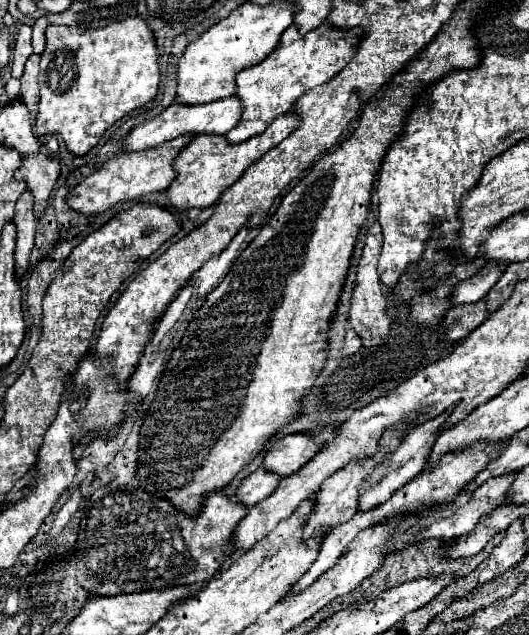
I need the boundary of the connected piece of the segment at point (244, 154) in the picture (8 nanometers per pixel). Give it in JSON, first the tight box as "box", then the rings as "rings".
{"box":[167,111,299,211],"rings":[[[289,111],[287,115],[275,119],[259,137],[251,137],[243,143],[229,143],[225,139],[225,135],[199,135],[199,137],[195,137],[179,153],[179,157],[173,163],[173,167],[179,175],[167,189],[167,197],[169,197],[171,205],[179,211],[193,209],[193,207],[197,207],[197,209],[211,207],[213,203],[217,203],[217,199],[223,195],[223,191],[227,191],[233,183],[237,183],[237,179],[241,179],[241,175],[245,173],[245,169],[249,165],[253,165],[267,151],[271,151],[275,145],[279,145],[291,131],[297,129],[297,125],[299,125],[299,115]]]}

